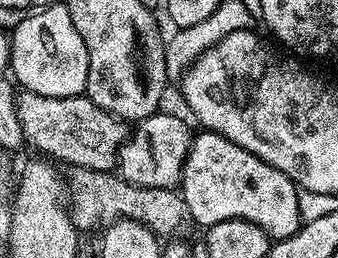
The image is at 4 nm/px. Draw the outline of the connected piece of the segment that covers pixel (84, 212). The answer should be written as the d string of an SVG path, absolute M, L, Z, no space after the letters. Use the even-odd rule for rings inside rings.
M73 166L66 175L66 190L72 223L77 232L92 231L95 227L107 229L120 219L133 219L146 225L157 237L172 237L183 223L186 223L184 197L179 190L167 187L137 187L127 183L112 171L95 171L86 167ZM168 235L168 236L164 236Z

